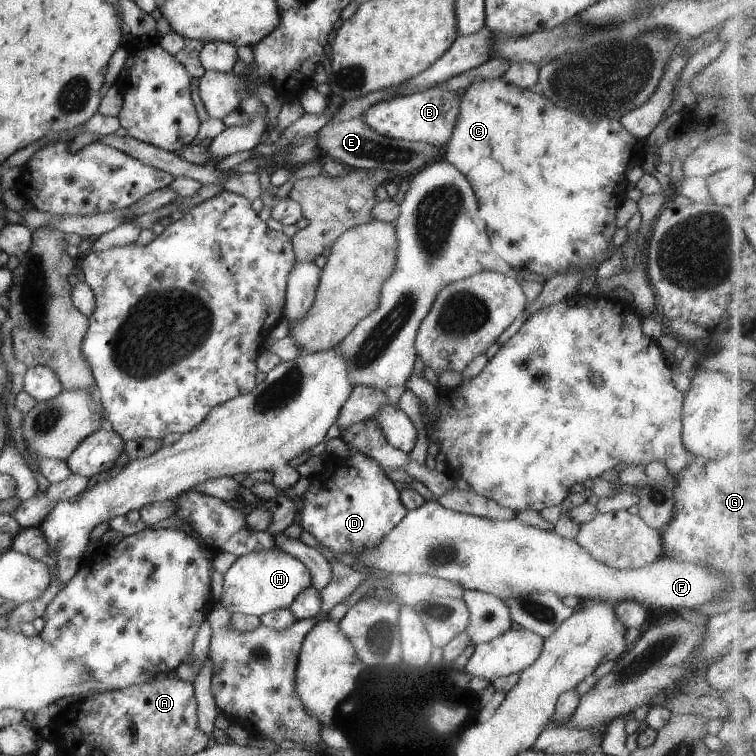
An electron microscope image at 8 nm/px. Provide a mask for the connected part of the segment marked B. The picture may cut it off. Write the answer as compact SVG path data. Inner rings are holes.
M431 87L411 94L395 95L369 105L358 117L381 136L395 140L423 141L438 149L447 142L458 118L460 97L442 88Z

